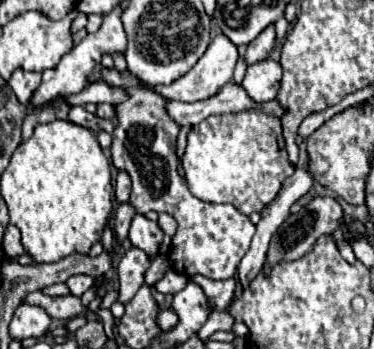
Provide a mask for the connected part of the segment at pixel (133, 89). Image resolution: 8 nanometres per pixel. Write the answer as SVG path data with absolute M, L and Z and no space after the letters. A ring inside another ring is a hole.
M115 68L101 70L101 78L111 86L125 88L131 96L127 102L115 106L117 128L111 144L113 166L127 172L133 182L129 204L141 214L155 210L167 212L177 220L177 232L169 250L169 262L175 272L203 274L213 280L233 278L241 256L245 256L251 238L255 236L255 224L231 204L203 202L189 192L187 182L177 174L179 158L175 156L175 140L179 128L169 120L169 116L165 116L167 100L163 96L141 86L141 82L135 76L129 76L129 72L121 74Z

